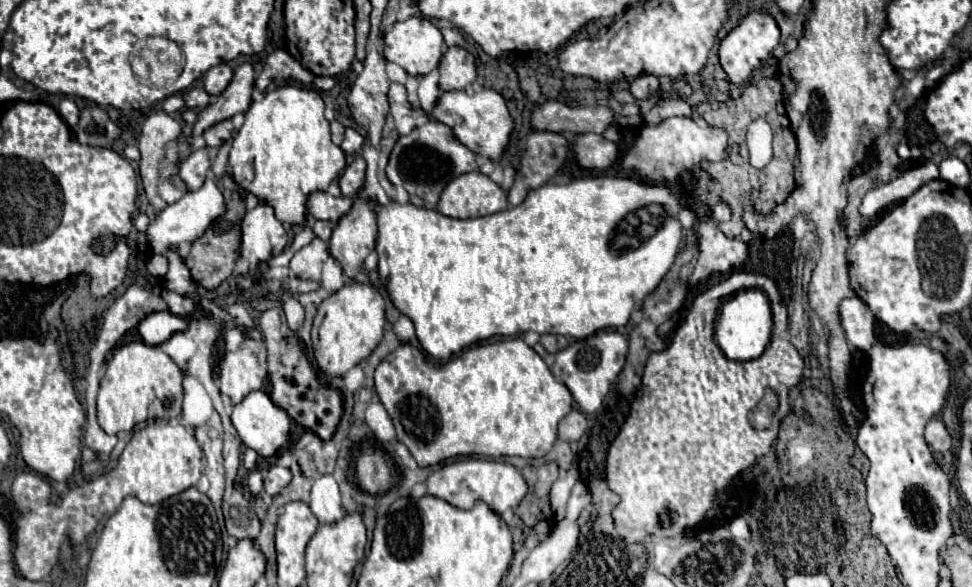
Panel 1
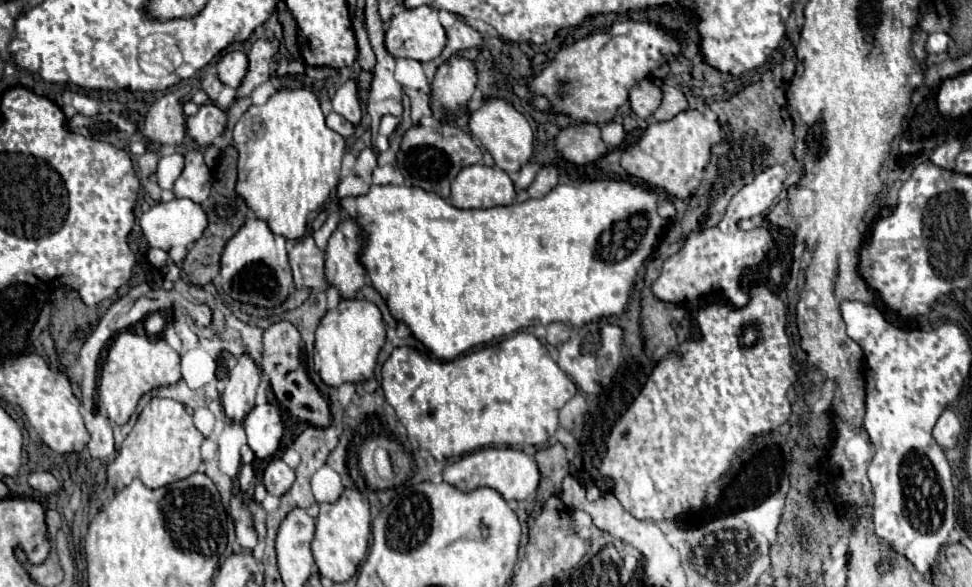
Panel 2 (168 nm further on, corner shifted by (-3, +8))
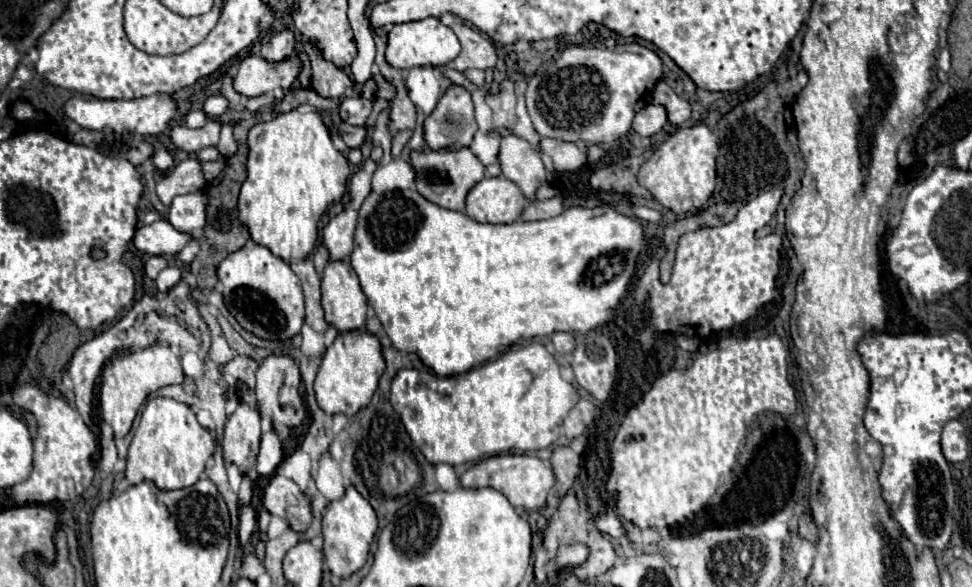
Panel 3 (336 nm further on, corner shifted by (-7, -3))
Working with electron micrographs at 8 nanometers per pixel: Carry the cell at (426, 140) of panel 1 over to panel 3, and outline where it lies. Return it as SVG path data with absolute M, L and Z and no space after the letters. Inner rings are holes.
M459 148L459 150L411 150L411 166L415 170L415 186L417 192L431 200L433 204L439 204L449 210L463 212L465 208L465 196L467 192L485 176L485 166L479 162L479 158L471 152L471 148Z

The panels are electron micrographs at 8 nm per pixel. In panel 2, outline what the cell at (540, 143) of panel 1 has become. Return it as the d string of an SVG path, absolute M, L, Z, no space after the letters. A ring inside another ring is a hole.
M543 167L529 189L525 189L525 191L519 189L517 201L525 201L525 199L533 199L533 197L543 197L543 193L549 193L557 185L557 177L559 177L557 169Z

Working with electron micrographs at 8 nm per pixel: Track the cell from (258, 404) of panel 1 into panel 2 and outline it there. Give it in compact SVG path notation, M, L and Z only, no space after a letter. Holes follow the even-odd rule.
M255 405L255 409L245 417L243 427L249 439L249 447L257 459L271 457L277 451L283 435L283 423L275 405Z

